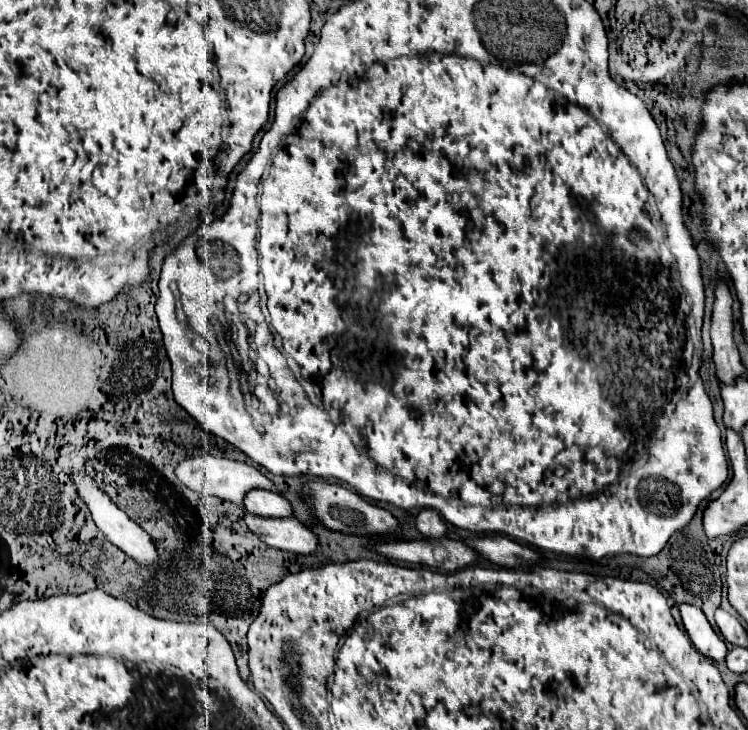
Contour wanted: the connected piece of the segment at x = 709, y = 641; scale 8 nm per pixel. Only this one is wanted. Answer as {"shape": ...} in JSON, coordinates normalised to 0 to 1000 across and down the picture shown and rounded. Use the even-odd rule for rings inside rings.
{"shape":[[[908,827],[908,841],[913,849],[913,858],[924,874],[924,879],[929,882],[929,888],[956,904],[956,907],[967,907],[972,899],[972,885],[969,879],[953,866],[951,855],[945,852],[943,841],[937,833],[924,830],[924,827]]]}

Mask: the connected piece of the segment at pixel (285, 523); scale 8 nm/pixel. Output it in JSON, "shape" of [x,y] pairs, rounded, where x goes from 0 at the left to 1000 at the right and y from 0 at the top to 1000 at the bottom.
{"shape":[[[328,704],[330,723],[357,748],[384,753],[392,759],[416,759],[424,753],[424,734],[408,723],[397,710],[352,710]]]}

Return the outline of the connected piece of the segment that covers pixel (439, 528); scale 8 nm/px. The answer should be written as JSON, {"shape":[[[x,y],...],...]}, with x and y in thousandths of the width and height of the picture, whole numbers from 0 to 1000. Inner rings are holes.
{"shape":[[[563,699],[555,707],[555,723],[568,734],[568,737],[592,737],[595,734],[595,715],[590,712],[590,707],[582,699]]]}

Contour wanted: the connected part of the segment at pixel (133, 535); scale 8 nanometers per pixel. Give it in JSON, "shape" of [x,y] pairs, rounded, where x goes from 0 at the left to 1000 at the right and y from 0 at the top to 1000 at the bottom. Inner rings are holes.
{"shape":[[[95,647],[95,658],[98,658],[98,663],[100,663],[100,671],[103,671],[106,682],[116,690],[116,696],[119,696],[122,704],[124,704],[127,718],[130,718],[132,726],[143,734],[143,740],[146,740],[148,745],[154,745],[159,753],[164,753],[170,762],[175,762],[178,767],[183,767],[186,773],[191,773],[191,775],[205,775],[207,767],[210,767],[210,753],[207,753],[205,740],[199,737],[199,732],[197,732],[189,721],[183,721],[164,699],[159,699],[156,690],[127,663],[127,658],[124,658],[122,652],[116,652],[114,647]]]}

